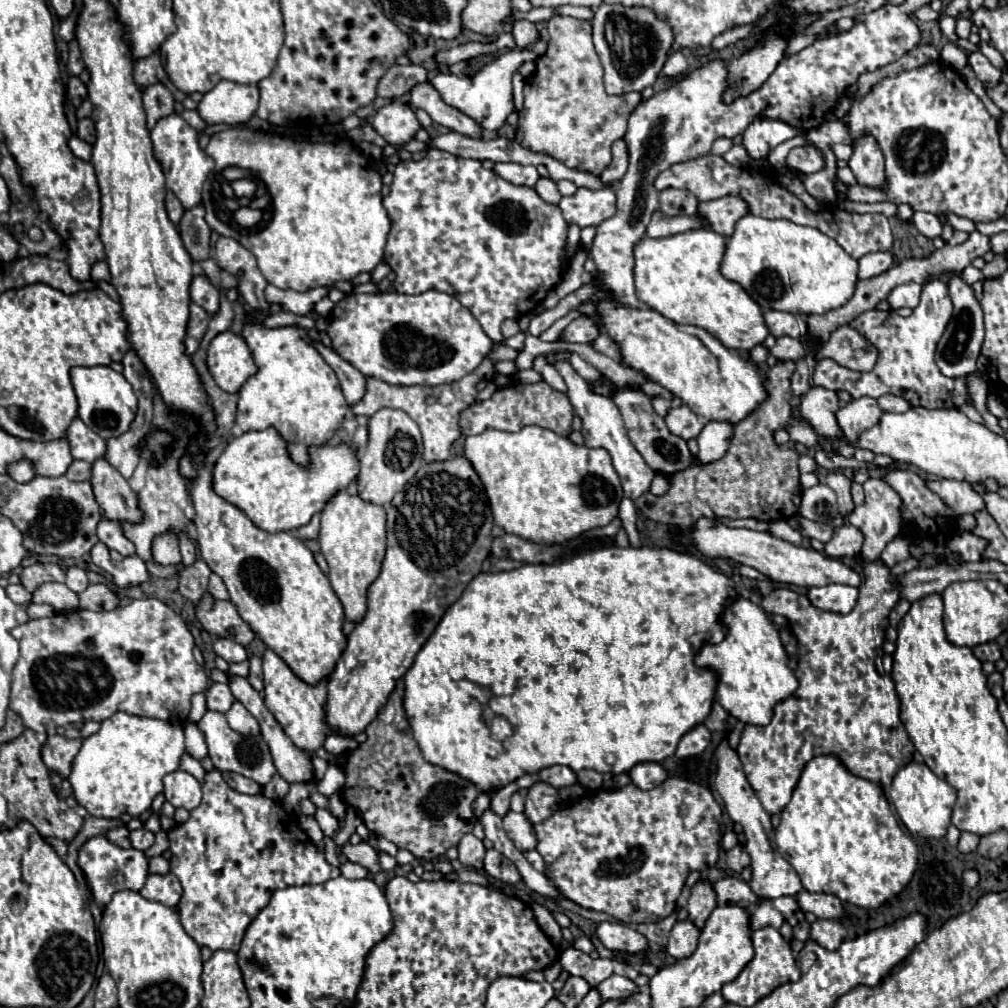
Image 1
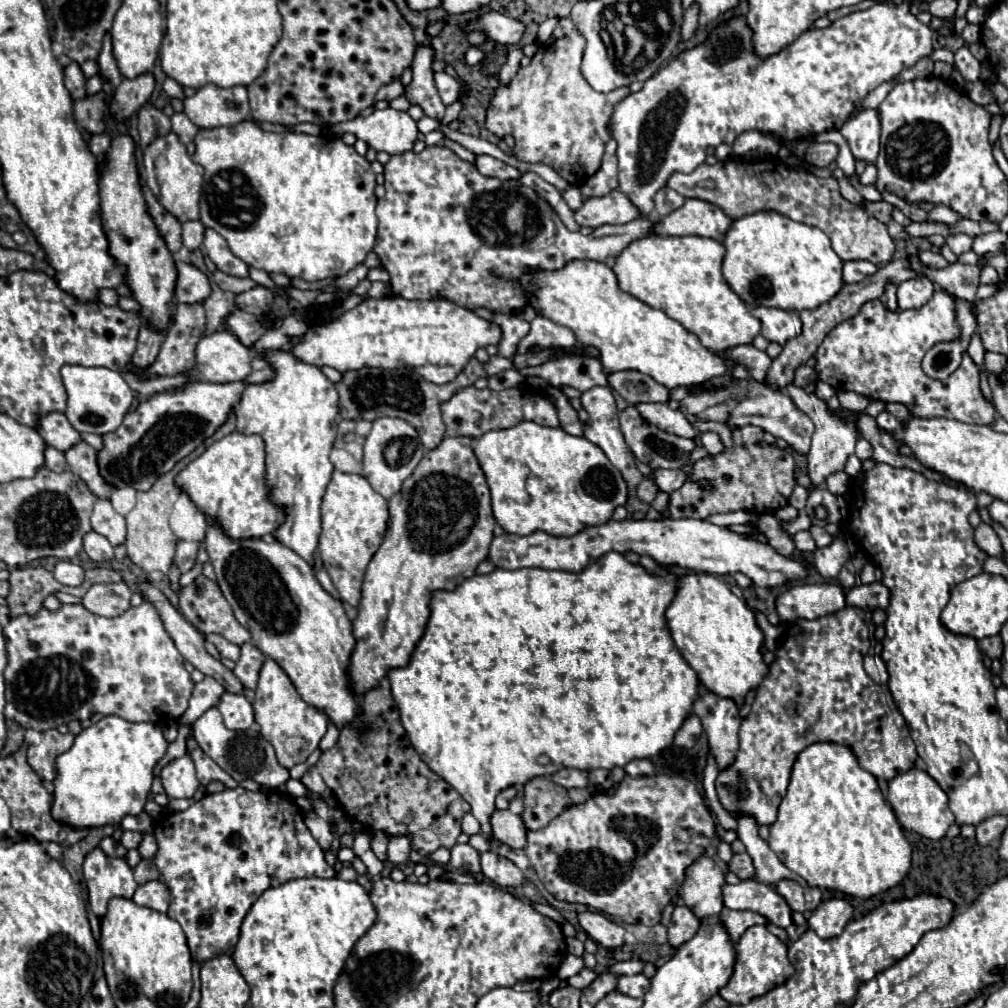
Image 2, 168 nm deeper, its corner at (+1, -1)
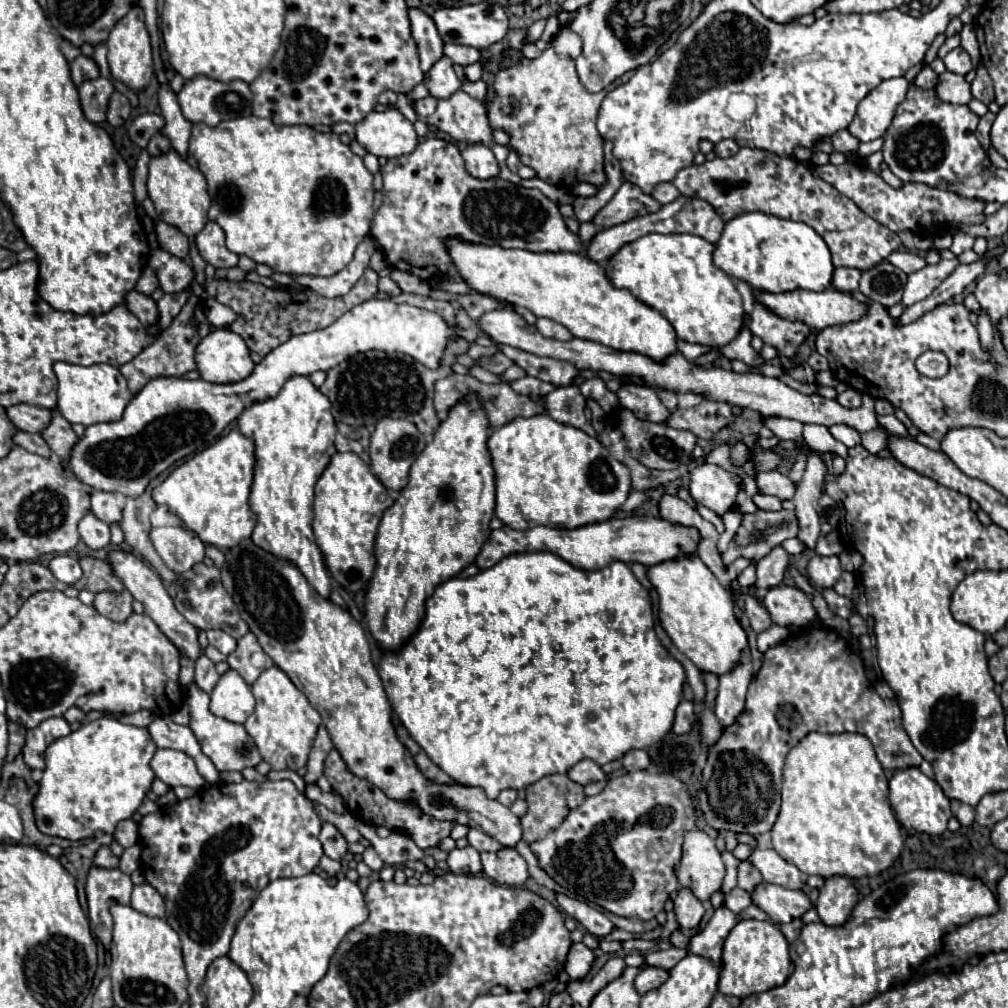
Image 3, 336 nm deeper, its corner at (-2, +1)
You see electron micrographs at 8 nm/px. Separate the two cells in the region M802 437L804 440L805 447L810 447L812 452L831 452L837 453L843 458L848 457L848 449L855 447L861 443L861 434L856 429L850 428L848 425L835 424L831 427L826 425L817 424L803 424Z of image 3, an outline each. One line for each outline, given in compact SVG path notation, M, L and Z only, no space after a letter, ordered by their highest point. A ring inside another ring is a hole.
M835 424L828 428L835 439L841 441L848 449L861 443L861 434L848 425Z
M803 424L802 437L805 447L810 447L812 452L833 451L843 458L848 457L848 448L829 432L826 425Z

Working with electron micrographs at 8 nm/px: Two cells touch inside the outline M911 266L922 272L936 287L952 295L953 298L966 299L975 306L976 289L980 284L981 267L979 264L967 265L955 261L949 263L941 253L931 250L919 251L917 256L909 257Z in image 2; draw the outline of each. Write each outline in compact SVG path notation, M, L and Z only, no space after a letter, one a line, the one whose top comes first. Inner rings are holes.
M931 250L919 251L917 259L923 267L933 270L944 269L951 264L944 259L941 253L934 253Z
M917 256L909 257L911 266L922 272L936 287L952 295L953 298L966 299L975 306L977 302L976 289L980 284L981 267L979 264L967 265L955 261L944 269L928 269L918 262Z

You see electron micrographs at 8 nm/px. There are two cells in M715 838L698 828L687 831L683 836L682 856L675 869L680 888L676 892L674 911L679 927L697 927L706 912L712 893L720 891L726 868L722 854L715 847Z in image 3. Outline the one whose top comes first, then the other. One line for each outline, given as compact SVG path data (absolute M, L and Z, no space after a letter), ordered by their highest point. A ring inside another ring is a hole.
M698 828L687 831L683 836L682 856L675 869L680 887L688 887L701 902L709 903L712 893L720 891L726 868L722 854L715 847L715 838Z
M680 887L676 892L674 911L679 927L697 927L706 912L707 903L701 902L688 887Z

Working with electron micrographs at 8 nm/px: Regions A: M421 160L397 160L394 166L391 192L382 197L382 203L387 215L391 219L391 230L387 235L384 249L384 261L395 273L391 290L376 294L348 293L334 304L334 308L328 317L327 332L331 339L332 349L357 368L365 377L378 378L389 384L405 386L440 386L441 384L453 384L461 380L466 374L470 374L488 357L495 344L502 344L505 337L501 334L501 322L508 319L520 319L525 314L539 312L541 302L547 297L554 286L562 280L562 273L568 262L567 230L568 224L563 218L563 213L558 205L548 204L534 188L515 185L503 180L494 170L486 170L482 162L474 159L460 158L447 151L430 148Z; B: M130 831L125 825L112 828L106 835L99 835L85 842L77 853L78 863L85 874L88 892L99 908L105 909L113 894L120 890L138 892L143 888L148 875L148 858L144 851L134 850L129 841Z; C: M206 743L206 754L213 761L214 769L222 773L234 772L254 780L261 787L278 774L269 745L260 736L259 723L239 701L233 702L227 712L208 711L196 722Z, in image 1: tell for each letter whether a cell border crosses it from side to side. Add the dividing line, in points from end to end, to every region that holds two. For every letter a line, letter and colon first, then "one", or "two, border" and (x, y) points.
A: two, border (391, 290), (415, 294), (434, 289), (449, 293), (478, 321), (494, 344)
B: two, border (106, 835), (116, 845), (124, 848), (130, 847)
C: two, border (224, 713), (225, 721), (232, 729), (244, 734), (259, 735)

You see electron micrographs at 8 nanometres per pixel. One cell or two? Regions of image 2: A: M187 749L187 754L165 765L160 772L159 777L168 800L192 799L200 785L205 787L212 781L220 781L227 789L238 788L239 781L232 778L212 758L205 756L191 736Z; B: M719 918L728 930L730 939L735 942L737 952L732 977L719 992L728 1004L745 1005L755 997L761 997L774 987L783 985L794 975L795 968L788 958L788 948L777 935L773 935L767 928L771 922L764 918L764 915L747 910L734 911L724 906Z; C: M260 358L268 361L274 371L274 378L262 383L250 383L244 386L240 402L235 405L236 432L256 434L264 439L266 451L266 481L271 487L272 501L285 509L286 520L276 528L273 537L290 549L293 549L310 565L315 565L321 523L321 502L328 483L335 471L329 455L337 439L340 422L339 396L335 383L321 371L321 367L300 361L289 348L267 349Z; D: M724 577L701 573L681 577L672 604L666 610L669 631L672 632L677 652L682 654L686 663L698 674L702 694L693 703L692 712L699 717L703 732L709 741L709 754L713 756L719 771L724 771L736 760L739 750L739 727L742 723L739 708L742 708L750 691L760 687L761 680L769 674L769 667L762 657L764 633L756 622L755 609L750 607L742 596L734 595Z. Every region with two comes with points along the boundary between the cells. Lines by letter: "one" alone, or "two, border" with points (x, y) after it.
A: two, border (187, 754), (192, 759), (197, 780), (201, 784)
B: two, border (766, 926), (764, 924), (753, 924), (735, 942)
C: one
D: two, border (704, 691), (711, 691), (722, 697), (729, 698), (738, 708)

